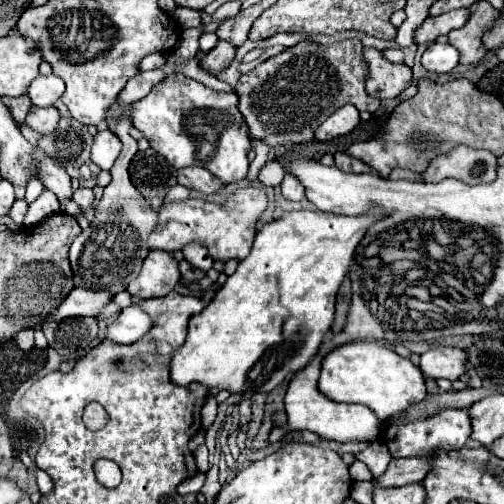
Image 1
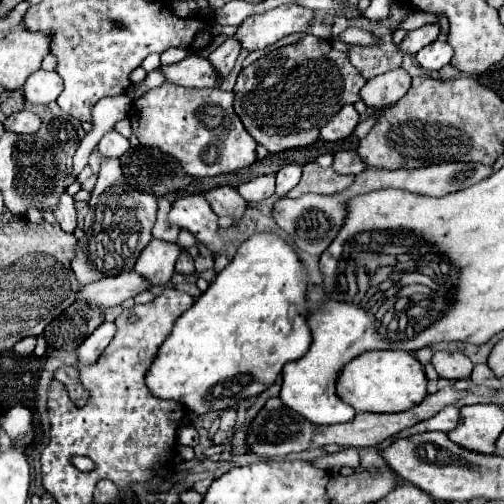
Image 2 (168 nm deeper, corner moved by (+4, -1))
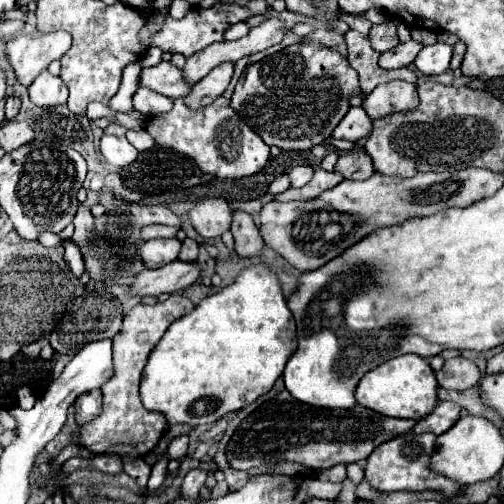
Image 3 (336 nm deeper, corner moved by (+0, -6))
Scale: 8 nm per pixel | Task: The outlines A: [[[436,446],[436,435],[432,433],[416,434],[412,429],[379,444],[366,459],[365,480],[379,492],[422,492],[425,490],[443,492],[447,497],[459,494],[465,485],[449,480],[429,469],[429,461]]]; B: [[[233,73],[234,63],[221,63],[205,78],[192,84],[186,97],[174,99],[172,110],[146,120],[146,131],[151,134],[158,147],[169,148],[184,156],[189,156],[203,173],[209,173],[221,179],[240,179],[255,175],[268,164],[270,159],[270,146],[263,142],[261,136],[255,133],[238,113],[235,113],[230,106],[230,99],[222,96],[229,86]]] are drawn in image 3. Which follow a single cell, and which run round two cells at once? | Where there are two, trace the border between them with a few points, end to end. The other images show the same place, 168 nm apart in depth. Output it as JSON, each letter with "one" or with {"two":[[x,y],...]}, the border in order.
{"A":"one","B":{"two":[[221,95],[209,105],[197,110],[191,110],[184,103],[184,98]]}}

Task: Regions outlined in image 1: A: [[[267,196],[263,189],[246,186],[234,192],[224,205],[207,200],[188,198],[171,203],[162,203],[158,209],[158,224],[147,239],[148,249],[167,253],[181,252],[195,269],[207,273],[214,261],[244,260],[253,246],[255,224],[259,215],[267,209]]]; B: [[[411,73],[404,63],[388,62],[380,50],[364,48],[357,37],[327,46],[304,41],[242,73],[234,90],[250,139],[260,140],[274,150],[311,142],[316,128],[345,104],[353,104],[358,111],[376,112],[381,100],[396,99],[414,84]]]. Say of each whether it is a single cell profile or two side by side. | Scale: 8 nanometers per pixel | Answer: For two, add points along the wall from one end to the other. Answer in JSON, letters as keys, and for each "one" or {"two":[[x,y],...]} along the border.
{"A":{"two":[[180,249],[187,243],[197,241],[214,260]]},"B":{"two":[[364,48],[361,53],[368,70],[365,90],[380,101]]}}

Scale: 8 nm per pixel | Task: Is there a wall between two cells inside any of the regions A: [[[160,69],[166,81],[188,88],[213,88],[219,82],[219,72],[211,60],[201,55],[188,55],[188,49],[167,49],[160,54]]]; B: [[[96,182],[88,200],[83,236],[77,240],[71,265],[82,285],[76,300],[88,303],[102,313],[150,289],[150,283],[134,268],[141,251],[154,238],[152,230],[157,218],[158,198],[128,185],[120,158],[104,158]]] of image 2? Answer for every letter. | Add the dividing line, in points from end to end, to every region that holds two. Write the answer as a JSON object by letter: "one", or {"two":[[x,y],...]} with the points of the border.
{"A":{"two":[[188,56],[171,64],[160,66]]},"B":{"two":[[133,271],[122,271],[114,276],[107,276],[82,285]]}}

